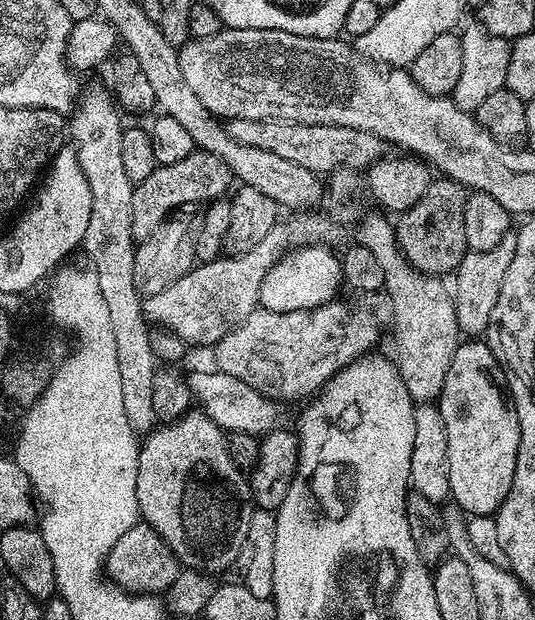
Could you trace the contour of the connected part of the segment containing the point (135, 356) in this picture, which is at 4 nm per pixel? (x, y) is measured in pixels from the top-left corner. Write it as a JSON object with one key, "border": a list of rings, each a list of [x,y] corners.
{"border":[[[92,89],[88,93],[83,92],[68,121],[69,136],[71,138],[74,136],[72,146],[79,157],[80,167],[83,168],[91,192],[91,215],[81,248],[96,267],[96,275],[100,278],[100,293],[104,295],[108,316],[112,318],[112,335],[116,338],[116,363],[120,366],[120,392],[124,399],[124,413],[128,415],[128,423],[135,435],[145,435],[156,425],[156,418],[152,411],[152,379],[160,367],[160,362],[152,355],[151,326],[142,315],[143,294],[139,293],[134,286],[136,242],[132,235],[132,195],[135,182],[128,179],[120,155],[120,139],[124,122],[118,118],[120,111],[115,102],[107,94],[106,97],[98,89]]]}

